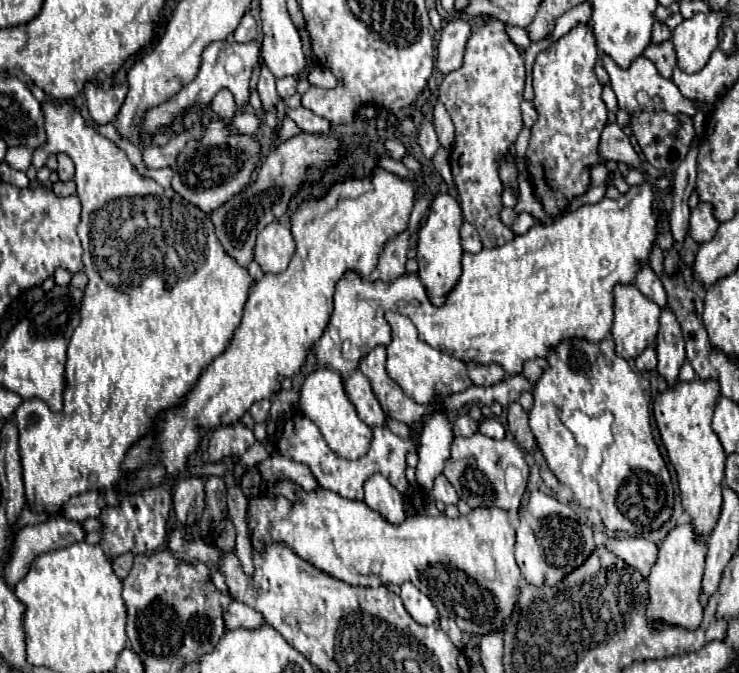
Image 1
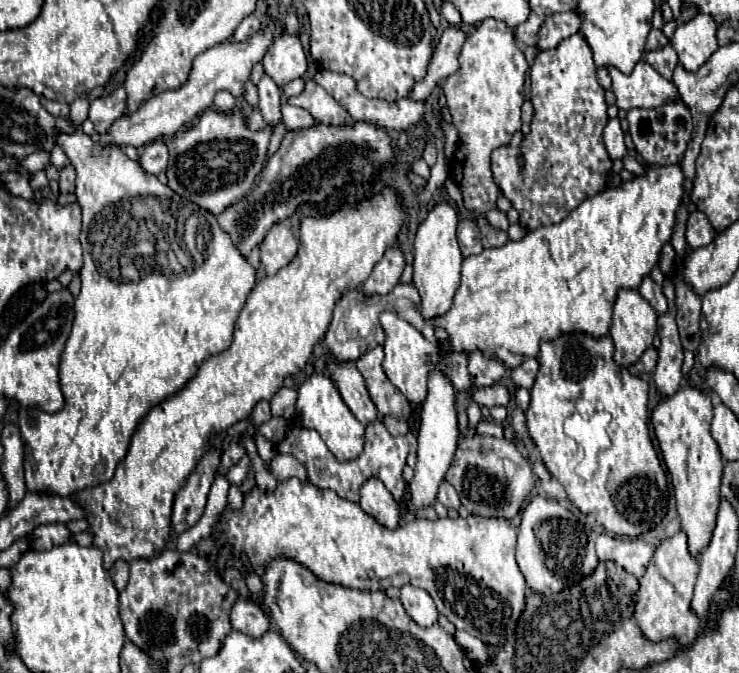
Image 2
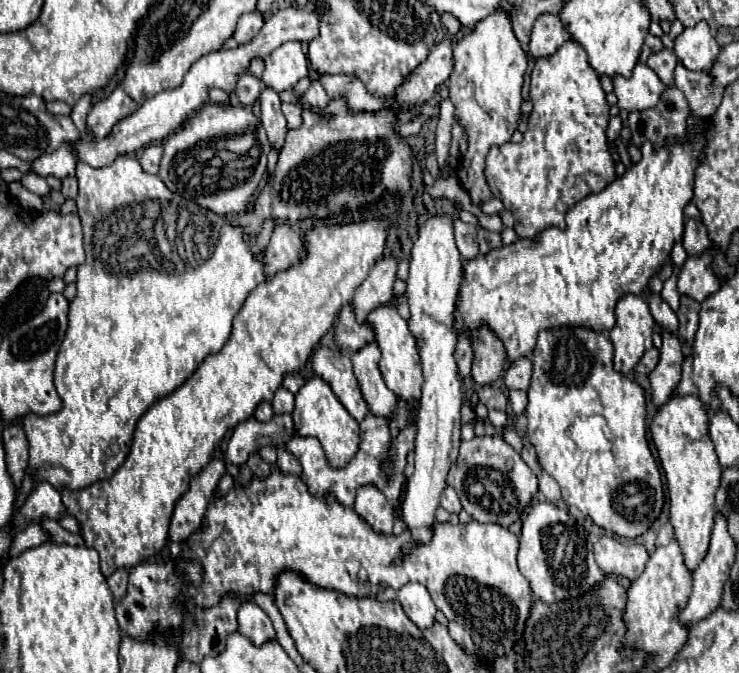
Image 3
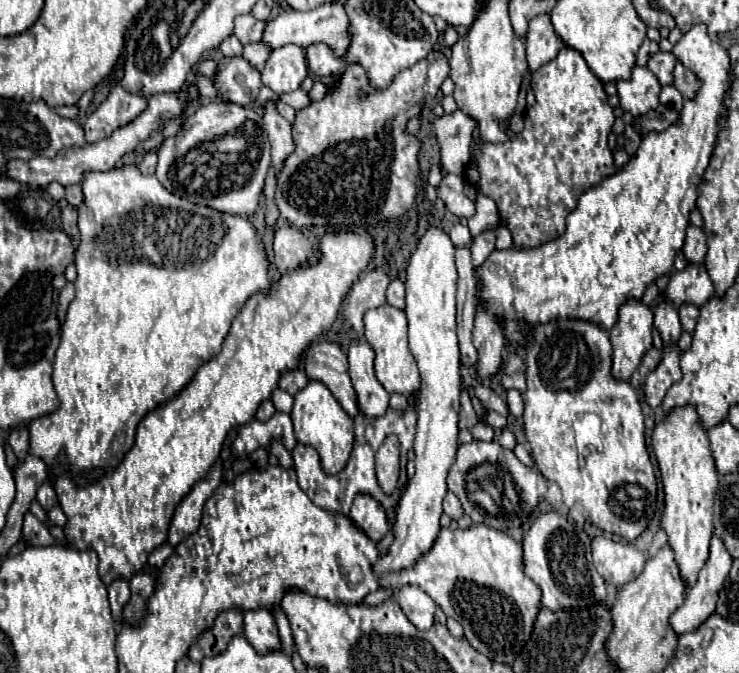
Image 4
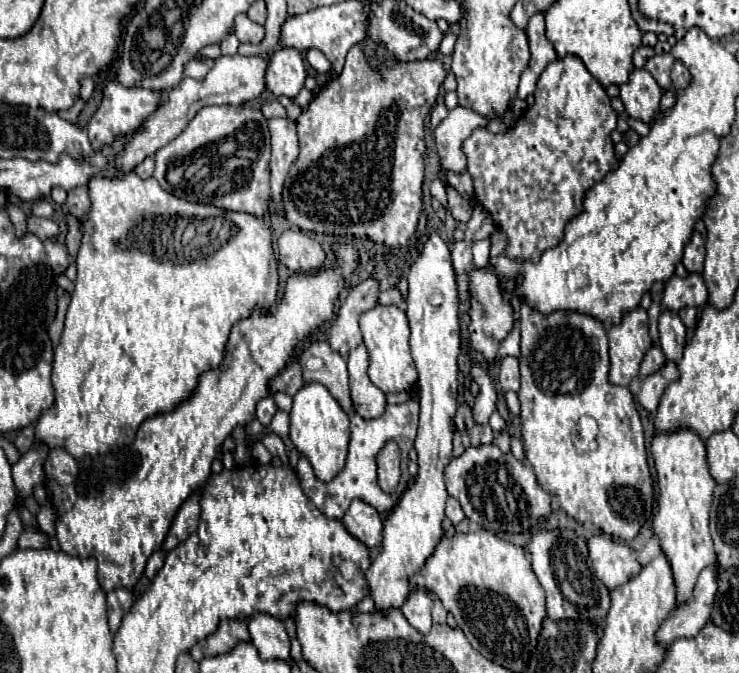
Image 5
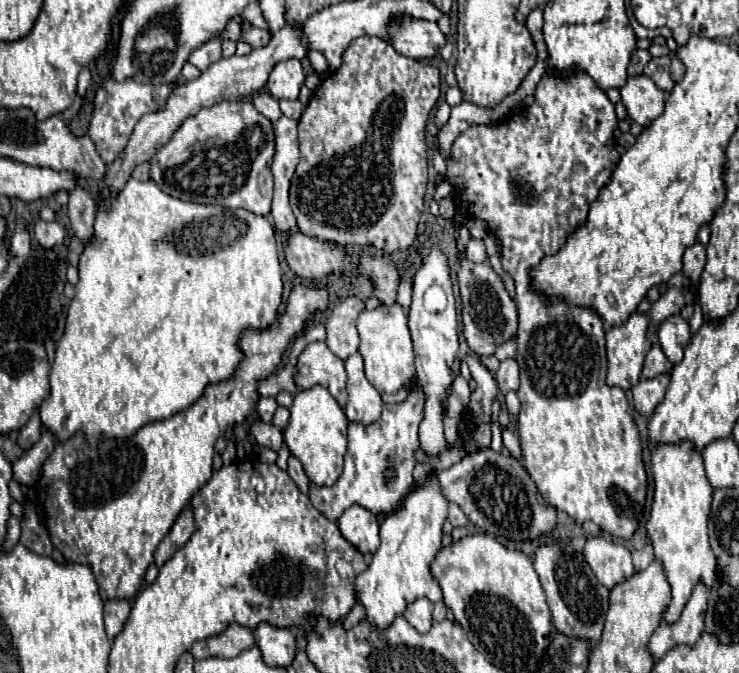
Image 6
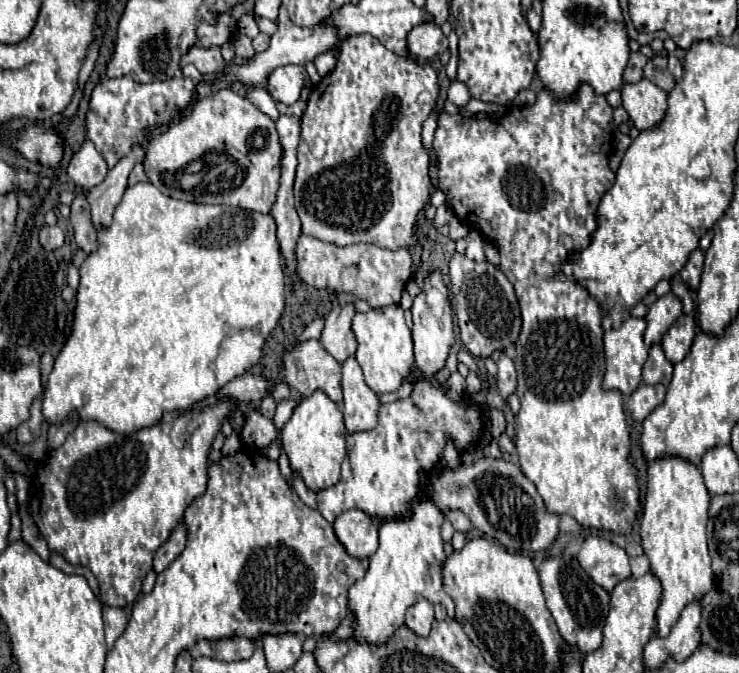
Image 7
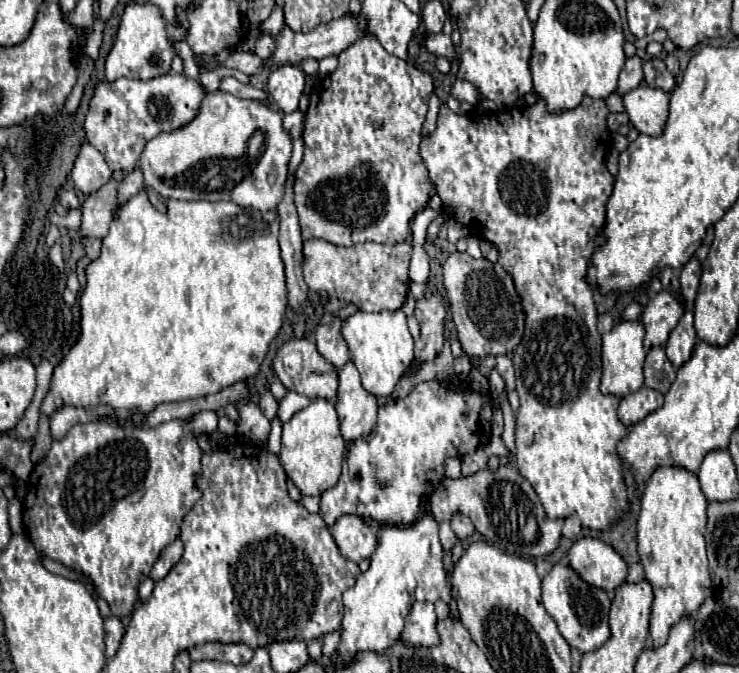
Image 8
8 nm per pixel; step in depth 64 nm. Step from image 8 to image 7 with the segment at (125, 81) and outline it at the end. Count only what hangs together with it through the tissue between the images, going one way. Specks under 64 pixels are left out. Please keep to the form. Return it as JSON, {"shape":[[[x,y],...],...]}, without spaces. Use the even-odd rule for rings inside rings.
{"shape":[[[176,74],[164,82],[140,84],[132,78],[104,78],[96,84],[90,100],[90,110],[86,116],[88,138],[94,142],[96,150],[106,160],[108,168],[112,168],[120,158],[124,158],[134,144],[142,140],[142,132],[152,124],[168,124],[184,114],[186,106],[190,106],[194,96],[196,82]]]}

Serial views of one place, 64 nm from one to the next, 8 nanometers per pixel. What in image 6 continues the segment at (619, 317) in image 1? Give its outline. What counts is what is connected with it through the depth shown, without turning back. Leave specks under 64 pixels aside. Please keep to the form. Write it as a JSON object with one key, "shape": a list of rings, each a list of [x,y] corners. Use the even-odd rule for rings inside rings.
{"shape":[[[634,312],[624,324],[606,332],[608,386],[630,390],[638,382],[644,356],[648,352],[648,342],[646,342],[648,324],[650,324],[648,314]]]}

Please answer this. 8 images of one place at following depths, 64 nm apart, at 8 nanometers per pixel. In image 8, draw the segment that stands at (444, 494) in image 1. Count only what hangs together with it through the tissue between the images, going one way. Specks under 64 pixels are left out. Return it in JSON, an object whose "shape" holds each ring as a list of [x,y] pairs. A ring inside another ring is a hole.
{"shape":[[[454,514],[452,520],[450,520],[450,524],[452,524],[452,530],[456,532],[456,536],[460,540],[464,540],[464,538],[468,538],[468,536],[474,534],[474,524],[464,514]]]}

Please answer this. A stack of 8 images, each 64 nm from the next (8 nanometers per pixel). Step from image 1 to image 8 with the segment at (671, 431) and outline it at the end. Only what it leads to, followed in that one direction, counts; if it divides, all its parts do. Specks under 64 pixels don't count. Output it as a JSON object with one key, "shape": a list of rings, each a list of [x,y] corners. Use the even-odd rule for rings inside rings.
{"shape":[[[660,466],[648,478],[638,518],[638,554],[646,568],[646,580],[654,588],[650,614],[652,646],[666,642],[670,628],[686,614],[694,614],[712,586],[706,560],[706,506],[698,476],[680,466]]]}

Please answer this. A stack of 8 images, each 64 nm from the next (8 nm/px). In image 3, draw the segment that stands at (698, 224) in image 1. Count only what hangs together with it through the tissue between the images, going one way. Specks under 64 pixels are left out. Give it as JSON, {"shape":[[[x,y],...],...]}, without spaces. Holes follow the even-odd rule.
{"shape":[[[694,218],[686,220],[682,242],[684,242],[684,248],[688,254],[702,254],[712,244],[708,238],[708,230],[702,224],[702,220],[694,220]]]}

